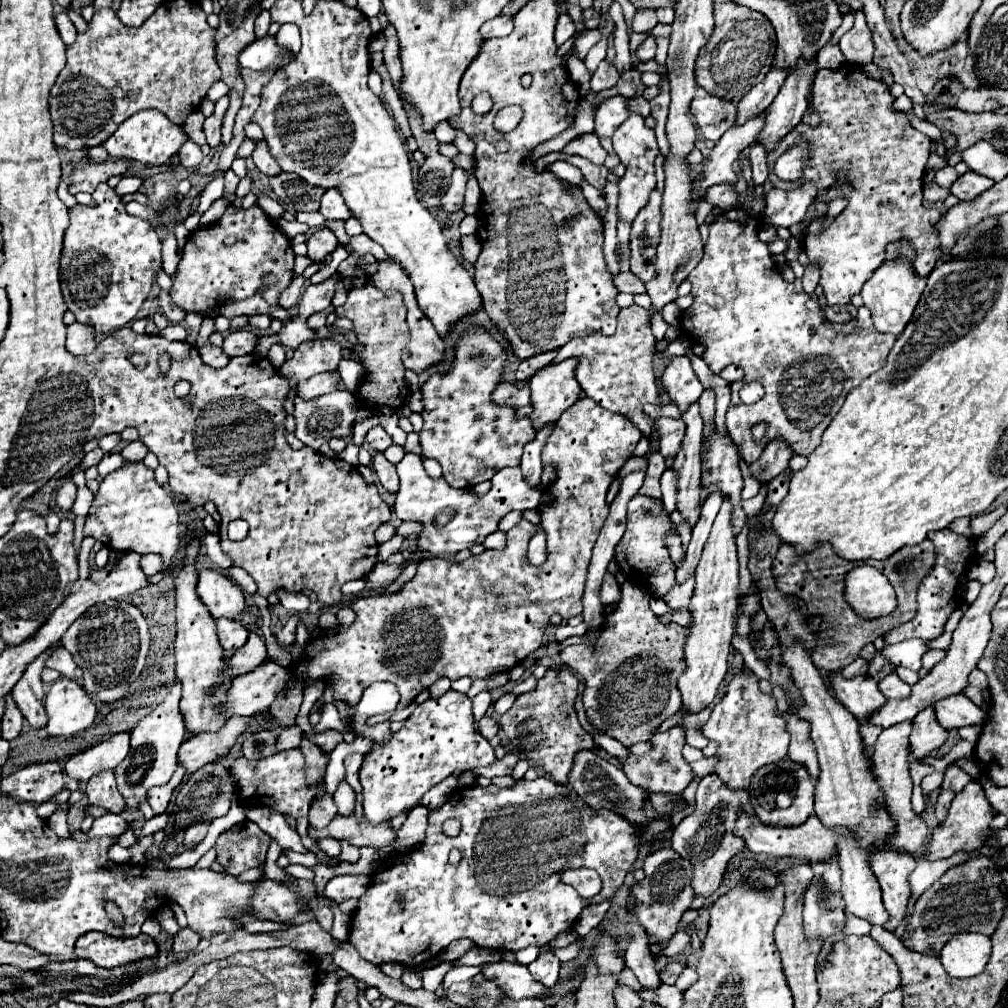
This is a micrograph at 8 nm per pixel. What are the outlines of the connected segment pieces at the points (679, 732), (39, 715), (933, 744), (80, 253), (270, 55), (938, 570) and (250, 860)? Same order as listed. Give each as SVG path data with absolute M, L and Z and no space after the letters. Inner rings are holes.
M673 727L665 733L655 733L655 737L651 737L651 741L629 747L629 757L621 759L621 771L627 775L627 779L633 785L639 785L649 793L679 795L693 781L693 771L681 755L683 745L685 745L683 727Z
M49 647L43 655L39 655L29 667L27 673L23 673L23 677L19 679L19 683L13 689L13 699L17 703L17 709L23 713L23 717L29 721L31 727L39 729L47 725L47 713L43 707L43 699L45 699L45 691L43 691L43 683L41 683L41 671L45 669L45 657L49 653L53 653L55 647Z
M933 709L919 713L919 717L913 719L913 725L915 729L911 733L911 753L917 761L931 757L947 741L947 731L935 721Z
M101 183L93 193L93 205L75 205L69 209L71 225L65 231L63 255L61 255L61 293L67 303L67 309L75 315L75 319L83 325L93 327L95 335L105 335L115 331L129 321L133 321L149 297L153 287L153 279L161 269L161 243L157 239L155 229L141 217L131 217L125 211L125 203L121 195L115 193L113 187Z
M269 35L263 39L255 39L239 55L241 67L247 67L247 69L265 69L273 65L285 67L291 61L293 59L287 53L283 53L283 49L275 43L275 37L269 37ZM279 61L283 61L283 65Z
M949 529L931 531L931 533L927 533L927 539L933 541L937 559L935 559L933 571L919 585L919 595L917 595L919 609L917 609L917 615L915 615L913 621L891 629L883 637L885 645L893 645L893 643L913 639L913 637L921 637L921 639L929 639L929 641L937 639L943 633L943 627L945 627L949 615L963 603L963 591L965 591L965 583L967 583L967 569L971 567L971 561L977 559L975 549L971 547L967 537L963 537L959 533L953 533Z
M245 821L217 839L217 861L229 875L239 875L245 869L263 865L269 841L271 837L267 837L267 833L263 833L255 823Z

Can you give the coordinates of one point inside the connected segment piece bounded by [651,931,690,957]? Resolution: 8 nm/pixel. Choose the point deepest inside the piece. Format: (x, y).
(680, 940)

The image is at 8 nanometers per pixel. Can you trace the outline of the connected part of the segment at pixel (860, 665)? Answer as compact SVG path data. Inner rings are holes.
M857 659L855 663L851 663L851 665L847 665L847 669L843 669L843 675L845 677L855 677L855 675L865 675L865 671L867 671L867 661L865 659Z

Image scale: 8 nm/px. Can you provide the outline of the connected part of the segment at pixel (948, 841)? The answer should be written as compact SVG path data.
M971 781L969 785L965 785L965 789L961 793L957 793L957 797L953 799L951 803L951 809L947 813L947 819L943 823L939 823L935 829L933 829L933 835L931 835L931 841L929 845L925 847L923 851L923 857L927 861L937 861L937 859L945 859L945 857L951 857L959 851L965 851L965 853L975 853L979 851L985 841L983 841L983 835L989 831L989 823L993 821L993 815L991 815L991 805L985 797L985 791L983 787L977 783L977 781Z

